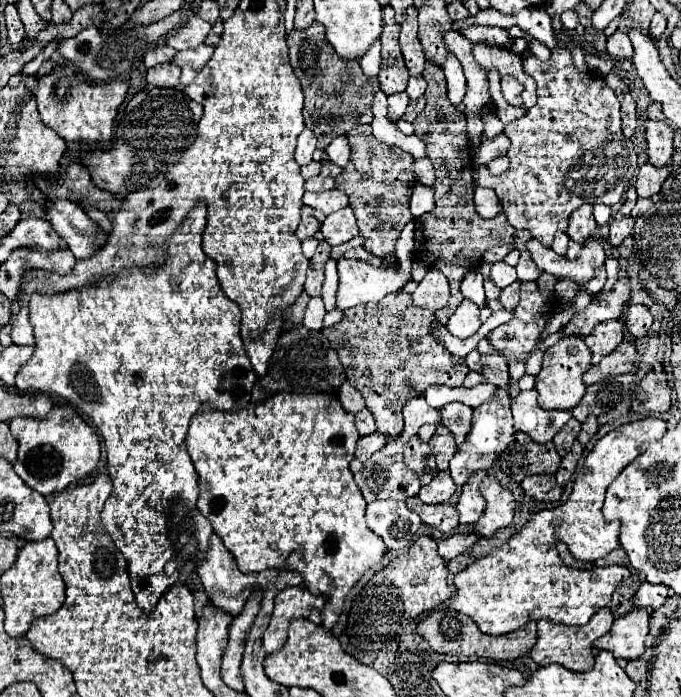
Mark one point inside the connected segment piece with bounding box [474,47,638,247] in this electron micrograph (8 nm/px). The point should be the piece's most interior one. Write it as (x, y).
(568, 150)

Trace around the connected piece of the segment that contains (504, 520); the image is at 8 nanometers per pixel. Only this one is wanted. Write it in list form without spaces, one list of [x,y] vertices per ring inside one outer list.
[[[484,477],[480,491],[482,497],[486,499],[486,509],[476,523],[476,533],[480,537],[490,537],[500,527],[508,527],[512,523],[514,497],[512,491],[502,487],[494,477]]]

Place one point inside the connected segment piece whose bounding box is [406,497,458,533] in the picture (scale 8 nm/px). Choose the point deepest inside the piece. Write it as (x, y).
(443, 516)

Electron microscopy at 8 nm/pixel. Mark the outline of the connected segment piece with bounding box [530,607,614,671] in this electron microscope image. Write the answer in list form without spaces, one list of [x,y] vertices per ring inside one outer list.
[[[610,607],[600,609],[586,625],[582,627],[568,627],[568,625],[558,625],[552,623],[548,619],[540,619],[538,621],[538,639],[536,645],[530,651],[530,657],[538,663],[538,665],[548,665],[548,663],[558,663],[570,671],[588,671],[594,667],[594,651],[592,651],[592,643],[602,637],[604,633],[608,633],[608,629],[612,627],[614,615]]]

